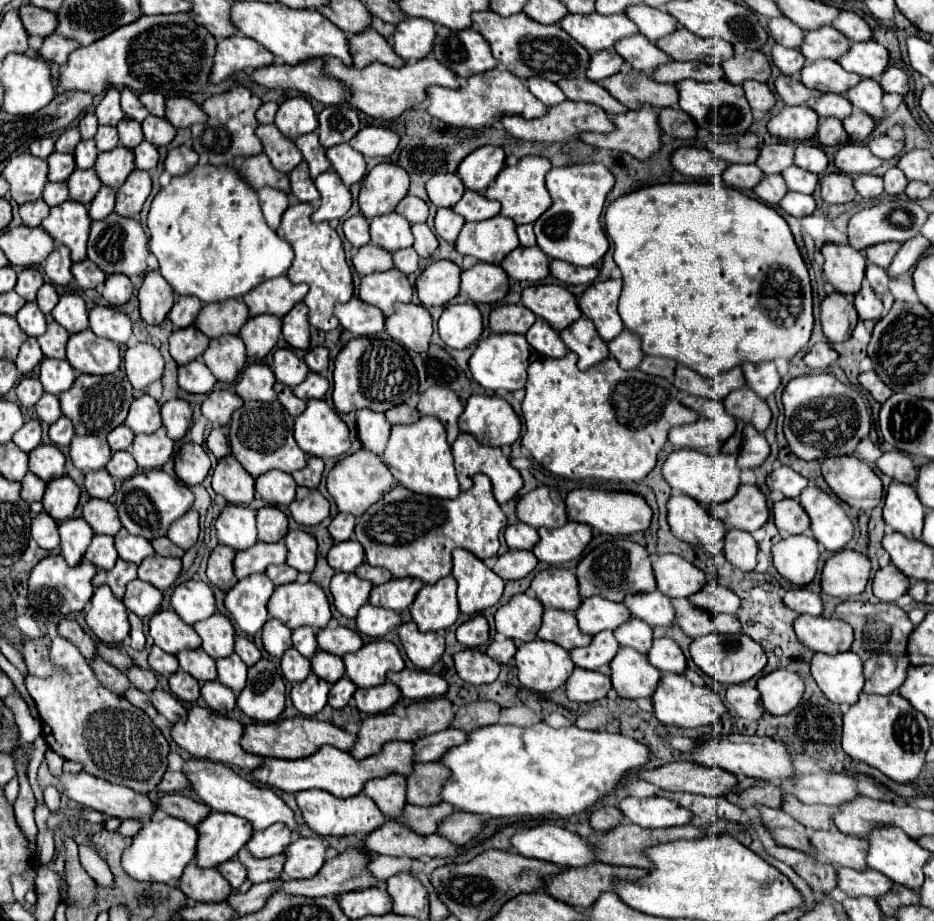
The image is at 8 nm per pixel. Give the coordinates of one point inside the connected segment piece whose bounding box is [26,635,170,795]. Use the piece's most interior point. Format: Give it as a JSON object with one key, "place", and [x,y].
{"place":[83,721]}

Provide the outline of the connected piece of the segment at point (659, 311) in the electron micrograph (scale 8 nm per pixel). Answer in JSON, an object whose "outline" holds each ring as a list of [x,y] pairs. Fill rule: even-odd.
{"outline":[[[712,181],[706,183],[660,183],[642,187],[638,191],[632,191],[628,195],[618,197],[612,201],[604,215],[606,221],[606,233],[614,241],[614,261],[622,271],[624,279],[624,291],[620,295],[620,317],[624,321],[624,327],[632,333],[636,333],[642,339],[642,351],[646,355],[654,357],[670,357],[702,377],[714,379],[714,375],[720,375],[724,371],[730,371],[744,361],[774,361],[778,357],[790,359],[794,357],[802,347],[806,347],[814,317],[812,317],[812,289],[810,289],[810,277],[806,263],[798,251],[798,245],[794,243],[792,231],[788,223],[768,205],[764,205],[758,199],[752,199],[732,187],[726,185],[714,185]]]}

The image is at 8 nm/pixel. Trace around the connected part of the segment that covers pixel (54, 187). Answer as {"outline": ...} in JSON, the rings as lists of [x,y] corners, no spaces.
{"outline":[[[48,181],[42,199],[44,199],[50,207],[56,207],[56,205],[64,203],[64,201],[68,199],[68,183],[64,183],[64,181],[62,181],[62,183],[52,183],[52,181]]]}

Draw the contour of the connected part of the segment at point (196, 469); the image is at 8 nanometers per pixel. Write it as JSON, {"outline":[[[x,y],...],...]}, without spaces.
{"outline":[[[184,443],[174,461],[174,471],[184,485],[200,485],[210,471],[210,459],[202,445]]]}

